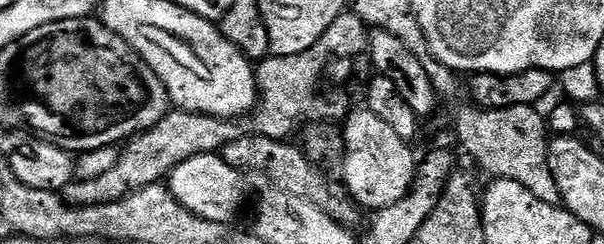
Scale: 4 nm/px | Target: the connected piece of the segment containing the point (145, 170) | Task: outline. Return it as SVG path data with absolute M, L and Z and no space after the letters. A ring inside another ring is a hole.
M179 108L169 109L168 114L154 128L137 134L120 150L120 159L102 176L73 180L62 192L64 201L71 206L110 204L122 200L147 186L163 183L176 166L194 156L215 154L242 135L241 123L226 118L211 118L209 114L195 114Z

